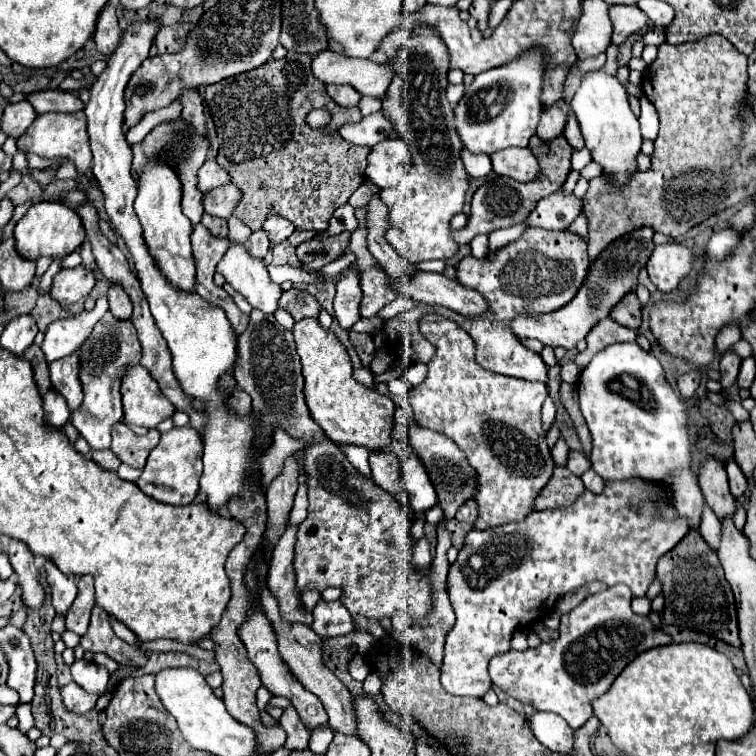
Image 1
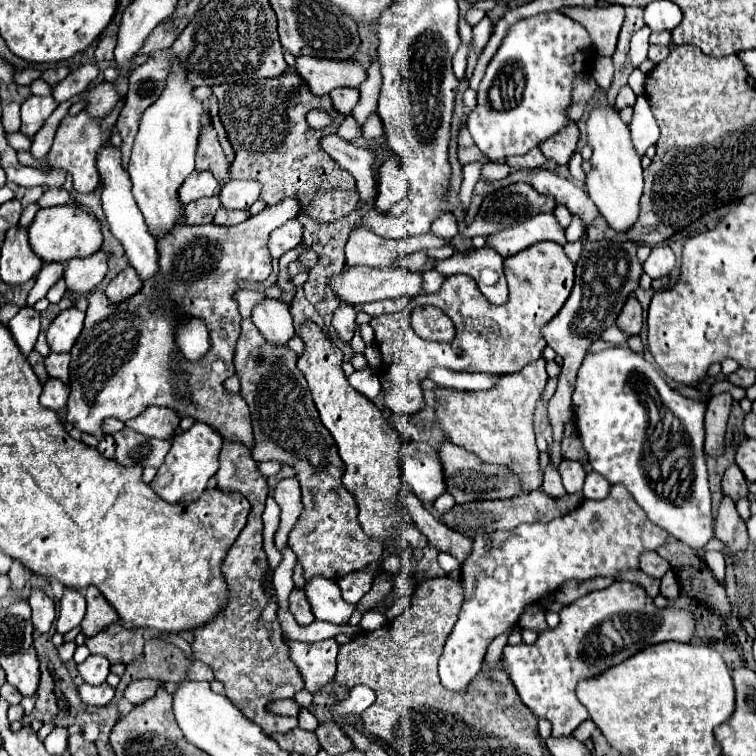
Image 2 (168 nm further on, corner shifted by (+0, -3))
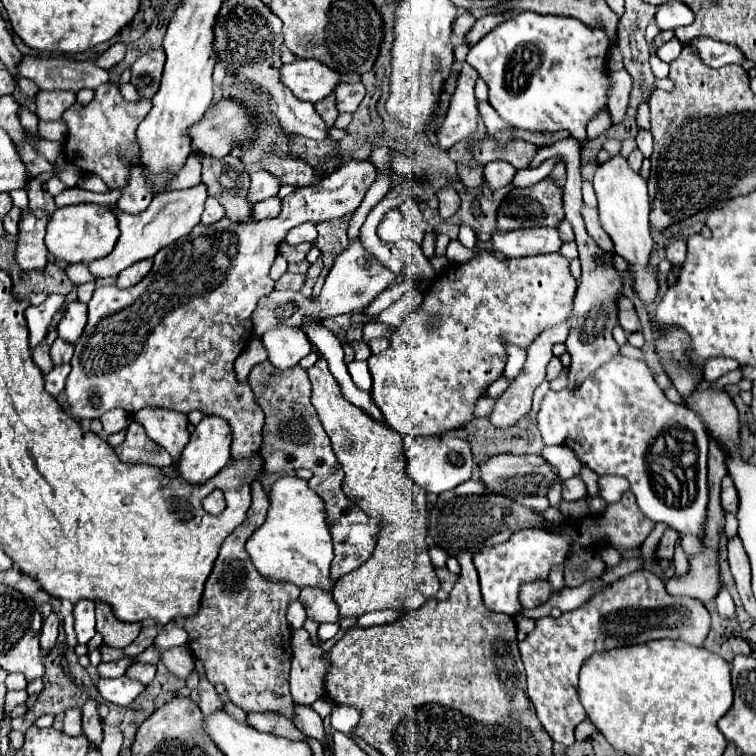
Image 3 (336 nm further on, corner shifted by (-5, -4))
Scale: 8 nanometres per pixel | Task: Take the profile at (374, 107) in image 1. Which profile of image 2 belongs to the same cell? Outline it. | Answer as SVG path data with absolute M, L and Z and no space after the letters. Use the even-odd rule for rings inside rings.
M377 113L372 114L363 126L366 139L374 139L384 135L383 125Z

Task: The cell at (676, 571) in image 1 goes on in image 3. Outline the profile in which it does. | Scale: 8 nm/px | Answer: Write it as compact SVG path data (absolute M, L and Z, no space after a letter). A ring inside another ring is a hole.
M667 527L665 533L663 533L663 537L661 537L661 541L659 541L659 545L657 545L657 551L655 551L657 559L671 559L673 557L673 545L675 545L675 541L677 541L677 531L671 529L671 527Z

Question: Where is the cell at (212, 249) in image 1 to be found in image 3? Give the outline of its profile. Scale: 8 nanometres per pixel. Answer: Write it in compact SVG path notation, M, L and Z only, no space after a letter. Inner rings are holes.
M351 159L347 161L345 165L341 165L339 169L331 171L329 175L325 175L319 183L315 185L309 185L309 187L301 187L297 191L293 191L291 195L287 195L283 199L283 211L279 217L275 219L263 219L263 221L249 221L249 223L233 223L229 221L227 217L221 219L219 223L213 223L213 225L197 225L193 227L191 235L187 235L185 239L179 239L177 243L171 243L171 247L165 247L161 249L157 255L155 255L155 263L153 263L153 269L145 275L145 279L141 279L141 283L129 287L129 289L119 289L117 285L111 285L111 287L97 287L91 301L89 301L89 321L85 325L85 331L83 335L79 337L79 341L75 343L75 355L71 359L71 373L69 373L69 379L67 379L67 385L65 385L65 393L67 393L67 401L73 405L73 411L71 415L81 421L81 419L95 419L95 417L101 417L105 411L113 409L113 407L121 407L129 413L137 413L139 409L145 409L145 407L155 407L155 409L171 409L171 411L179 411L179 413L189 413L193 409L199 409L203 411L205 415L221 415L223 419L229 421L231 429L233 429L233 445L231 445L231 455L233 459L251 459L253 453L259 451L261 447L261 429L263 429L263 421L265 421L265 415L261 411L261 407L257 405L255 397L253 397L253 391L251 387L245 383L245 381L239 381L235 377L235 369L233 369L233 363L235 359L239 357L239 353L245 349L246 341L252 337L253 325L251 322L251 315L257 307L257 301L265 295L269 295L273 291L273 281L269 279L269 269L275 261L275 245L279 243L279 239L283 239L293 227L305 223L305 221L311 221L311 223L319 223L319 221L327 221L329 217L345 217L345 215L351 215L363 201L363 195L367 193L367 189L371 187L373 179L377 177L375 173L375 167L371 161L367 159Z

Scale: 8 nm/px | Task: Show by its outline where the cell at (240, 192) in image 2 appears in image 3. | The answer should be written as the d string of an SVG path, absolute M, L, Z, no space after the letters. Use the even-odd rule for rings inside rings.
M255 171L251 173L251 187L249 187L249 201L257 203L257 201L263 201L263 199L269 199L273 195L277 195L281 187L281 181L271 175L269 171Z

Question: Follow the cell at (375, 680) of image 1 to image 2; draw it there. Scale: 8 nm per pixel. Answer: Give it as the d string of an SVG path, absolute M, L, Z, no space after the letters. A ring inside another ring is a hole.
M354 686L346 700L340 700L332 706L332 714L338 720L342 720L348 714L362 714L368 706L372 706L374 698L376 692L372 692L368 686Z

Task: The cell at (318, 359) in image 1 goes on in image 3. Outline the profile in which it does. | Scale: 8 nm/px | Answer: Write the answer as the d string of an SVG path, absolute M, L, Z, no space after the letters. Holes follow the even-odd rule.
M319 359L307 369L313 383L311 403L331 439L333 453L345 473L343 493L369 517L383 519L379 543L369 561L357 571L339 577L333 585L333 599L339 605L341 617L359 617L369 611L399 609L405 599L419 591L427 599L435 599L439 591L439 579L429 559L427 547L427 493L409 479L405 471L407 459L401 435L383 423L377 423L365 411L349 403L341 395L335 377L331 375L325 359Z

